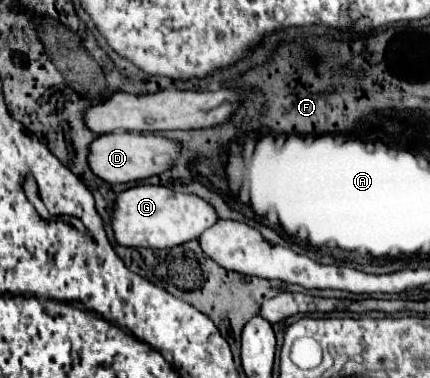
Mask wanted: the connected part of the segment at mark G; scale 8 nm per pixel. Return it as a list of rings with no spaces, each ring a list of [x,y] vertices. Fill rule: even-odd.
[[[140,184],[124,190],[116,198],[114,216],[112,216],[114,238],[118,244],[132,248],[152,248],[152,250],[174,248],[190,240],[198,240],[204,230],[214,226],[214,222],[218,222],[216,210],[200,196],[172,192],[170,188],[150,186],[150,184]]]

